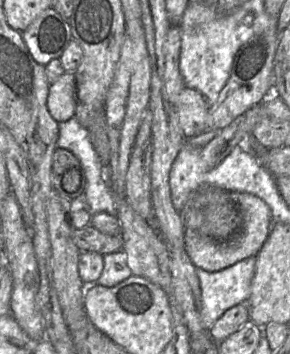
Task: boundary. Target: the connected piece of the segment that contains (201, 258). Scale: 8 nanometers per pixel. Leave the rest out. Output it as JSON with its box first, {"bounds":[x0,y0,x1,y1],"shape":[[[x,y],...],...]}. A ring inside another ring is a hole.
{"bounds":[185,192,272,272],"shape":[[[230,192],[240,214],[241,225],[238,233],[227,243],[213,241],[196,231],[185,229],[185,250],[193,265],[208,272],[222,271],[246,258],[257,256],[272,227],[272,214],[269,206],[259,197],[242,192]]]}

